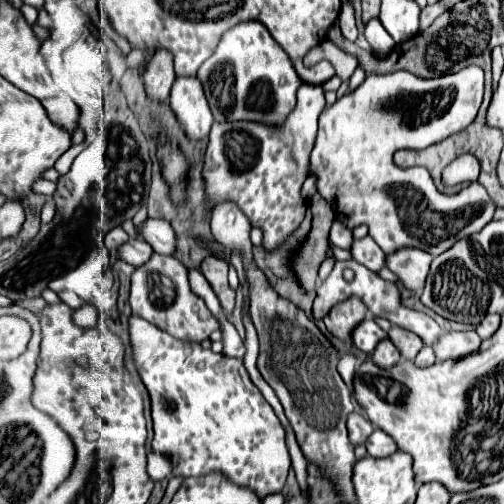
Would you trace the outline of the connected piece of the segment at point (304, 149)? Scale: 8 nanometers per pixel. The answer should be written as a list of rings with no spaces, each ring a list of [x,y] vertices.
[[[301,84],[293,112],[279,126],[261,122],[215,122],[211,128],[201,174],[211,210],[223,200],[235,202],[251,226],[263,230],[263,248],[267,252],[279,248],[305,218],[307,200],[301,196],[301,186],[309,172],[309,154],[323,108],[323,88]]]

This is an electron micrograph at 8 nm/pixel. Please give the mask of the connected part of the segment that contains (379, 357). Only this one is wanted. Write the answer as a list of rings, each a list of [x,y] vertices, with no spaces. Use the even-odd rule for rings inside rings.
[[[383,338],[383,340],[377,344],[377,348],[373,350],[371,358],[373,358],[373,362],[375,362],[377,366],[381,366],[381,368],[391,368],[391,366],[395,366],[397,360],[399,360],[399,350],[389,342],[389,338]]]

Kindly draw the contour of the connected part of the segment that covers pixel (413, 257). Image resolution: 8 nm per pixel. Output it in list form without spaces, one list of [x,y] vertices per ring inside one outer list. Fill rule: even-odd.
[[[403,248],[385,256],[385,266],[397,276],[401,286],[409,292],[421,292],[433,256],[425,250]]]

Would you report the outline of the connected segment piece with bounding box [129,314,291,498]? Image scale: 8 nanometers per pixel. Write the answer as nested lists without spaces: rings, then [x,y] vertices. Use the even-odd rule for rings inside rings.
[[[135,314],[129,316],[129,336],[133,364],[151,398],[151,418],[155,432],[151,450],[167,456],[173,462],[173,476],[189,478],[205,476],[209,472],[223,472],[237,486],[247,486],[257,492],[259,498],[281,492],[291,468],[291,458],[285,444],[285,430],[273,408],[261,396],[257,386],[249,380],[243,368],[243,360],[215,354],[201,348],[201,344],[197,342],[173,338]]]

